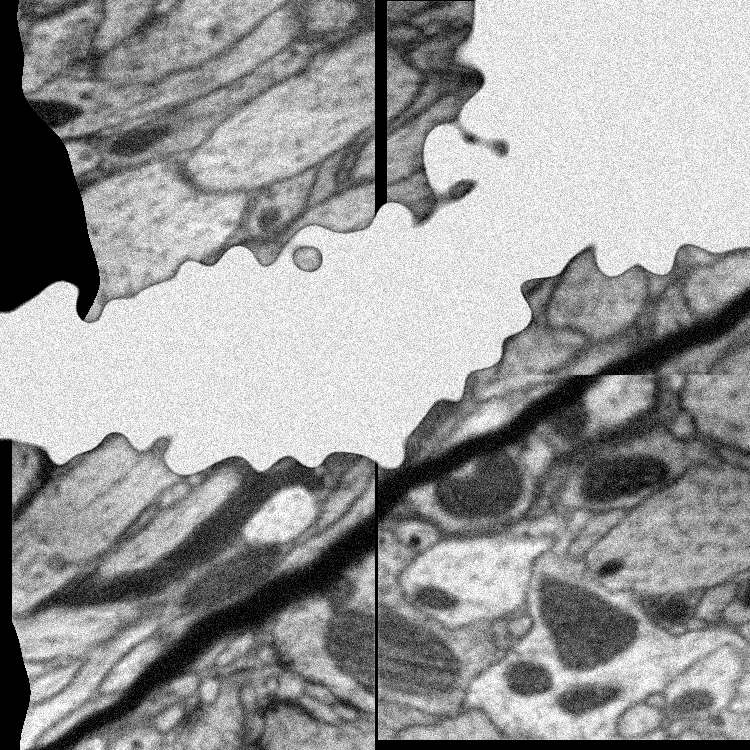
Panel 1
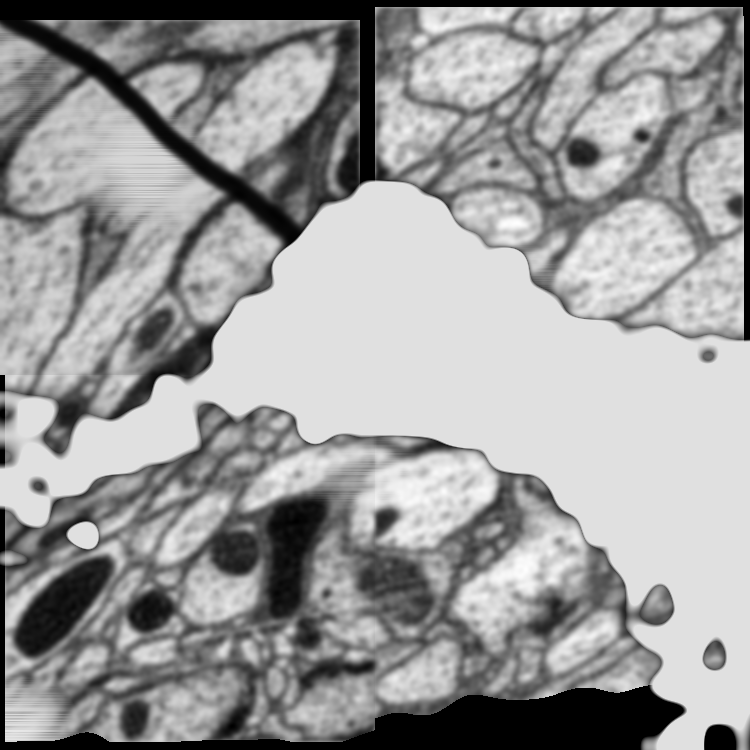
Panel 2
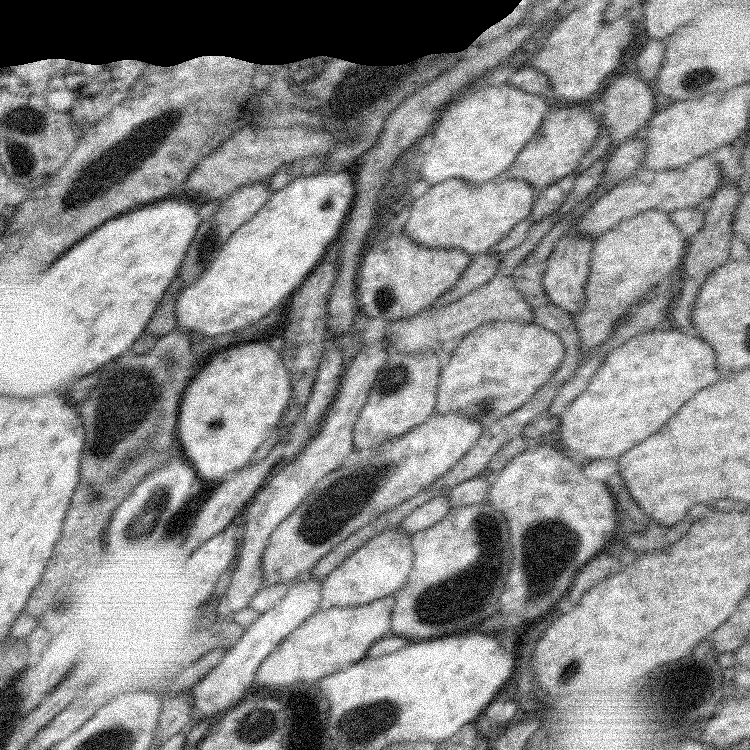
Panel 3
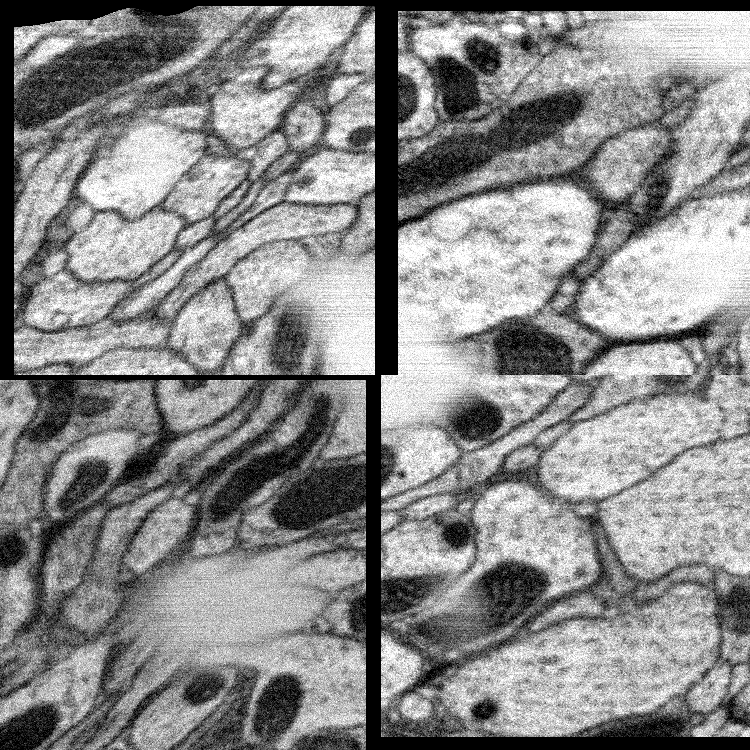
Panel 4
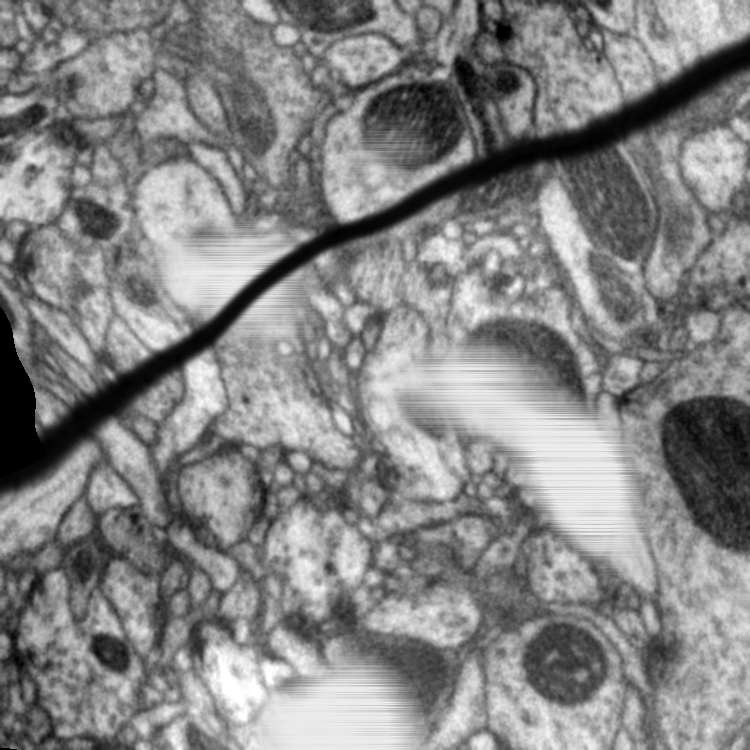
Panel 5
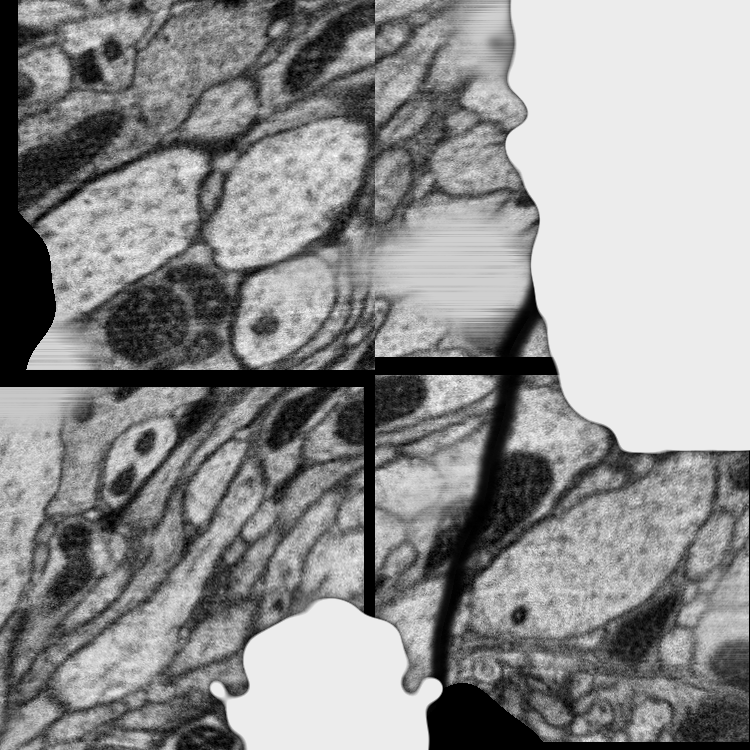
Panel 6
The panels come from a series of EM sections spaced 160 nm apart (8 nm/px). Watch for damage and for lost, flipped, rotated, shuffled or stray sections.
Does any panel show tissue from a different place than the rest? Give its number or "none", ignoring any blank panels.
5

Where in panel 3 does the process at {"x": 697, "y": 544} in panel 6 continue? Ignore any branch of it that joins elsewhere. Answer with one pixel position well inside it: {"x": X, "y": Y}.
{"x": 731, "y": 635}

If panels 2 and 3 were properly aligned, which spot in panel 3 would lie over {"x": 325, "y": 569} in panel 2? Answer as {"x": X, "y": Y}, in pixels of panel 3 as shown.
{"x": 335, "y": 737}

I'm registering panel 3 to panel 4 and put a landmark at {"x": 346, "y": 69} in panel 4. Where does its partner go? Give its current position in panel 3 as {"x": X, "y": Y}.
{"x": 656, "y": 19}

